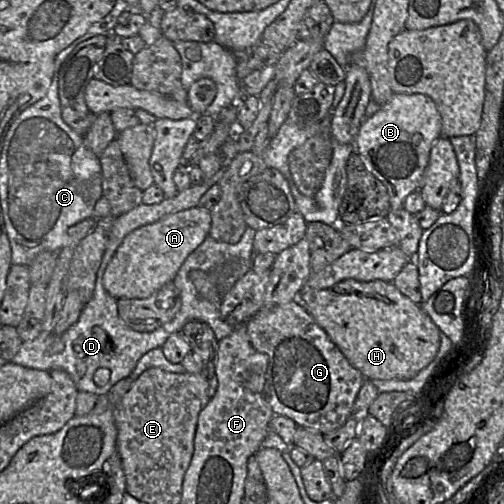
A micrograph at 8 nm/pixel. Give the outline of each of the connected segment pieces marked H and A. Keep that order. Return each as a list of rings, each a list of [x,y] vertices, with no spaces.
[[[346,279],[315,293],[299,293],[295,301],[305,307],[366,380],[411,379],[437,356],[439,328],[392,282]]]
[[[196,206],[135,229],[113,254],[101,277],[102,287],[117,300],[149,297],[173,282],[186,258],[209,236],[210,228],[210,210]]]

